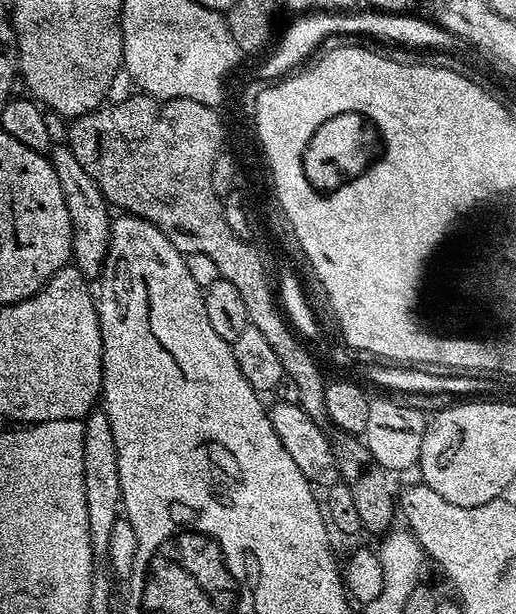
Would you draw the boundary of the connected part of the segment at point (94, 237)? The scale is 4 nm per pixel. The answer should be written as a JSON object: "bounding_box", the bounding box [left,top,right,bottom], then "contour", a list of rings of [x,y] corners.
{"bounding_box":[49,143,112,279],"contour":[[[65,143],[54,144],[49,152],[49,158],[58,175],[62,192],[65,193],[66,208],[69,209],[72,238],[72,258],[76,267],[89,279],[102,272],[110,247],[112,218],[107,202],[85,169],[81,168],[73,157],[71,148]]]}

